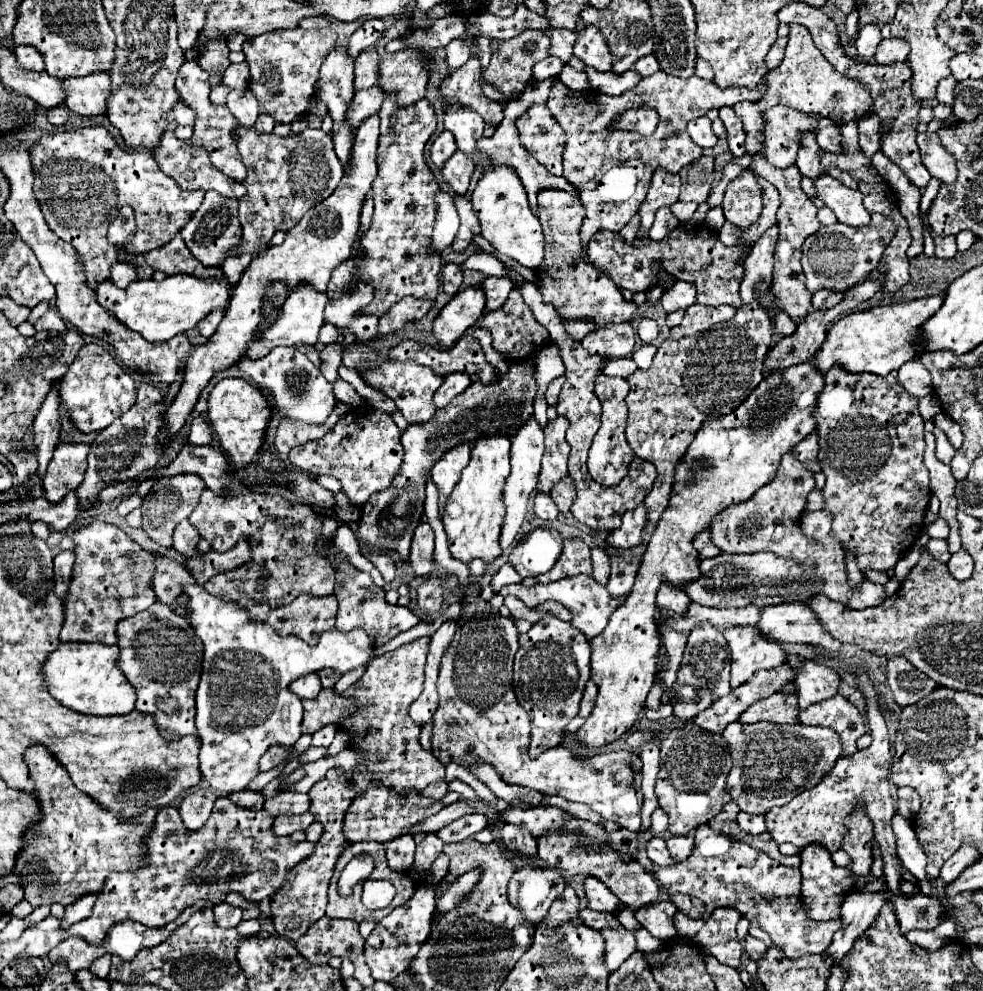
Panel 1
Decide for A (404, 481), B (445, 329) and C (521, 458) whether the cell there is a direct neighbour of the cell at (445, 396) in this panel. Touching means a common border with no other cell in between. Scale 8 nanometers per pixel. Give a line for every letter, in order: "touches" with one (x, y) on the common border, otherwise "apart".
A: touches (453, 397)
B: apart
C: apart

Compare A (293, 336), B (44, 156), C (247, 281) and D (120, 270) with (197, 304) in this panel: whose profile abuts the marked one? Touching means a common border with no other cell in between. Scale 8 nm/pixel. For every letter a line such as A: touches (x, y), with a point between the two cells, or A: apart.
A: apart
B: touches (100, 283)
C: touches (230, 297)
D: touches (121, 287)

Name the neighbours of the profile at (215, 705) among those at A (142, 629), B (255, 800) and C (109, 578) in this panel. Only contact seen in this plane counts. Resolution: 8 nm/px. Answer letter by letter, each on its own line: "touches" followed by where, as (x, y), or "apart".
A: touches (201, 657)
B: touches (237, 791)
C: touches (151, 579)

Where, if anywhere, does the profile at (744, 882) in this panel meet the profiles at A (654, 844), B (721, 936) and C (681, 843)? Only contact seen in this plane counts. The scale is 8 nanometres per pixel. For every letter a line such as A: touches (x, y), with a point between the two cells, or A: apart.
A: touches (663, 865)
B: touches (714, 910)
C: touches (691, 850)

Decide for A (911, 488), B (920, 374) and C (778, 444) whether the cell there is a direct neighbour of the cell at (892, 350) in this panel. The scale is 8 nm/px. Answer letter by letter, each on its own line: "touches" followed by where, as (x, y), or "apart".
A: touches (863, 372)
B: touches (906, 361)
C: touches (815, 368)

